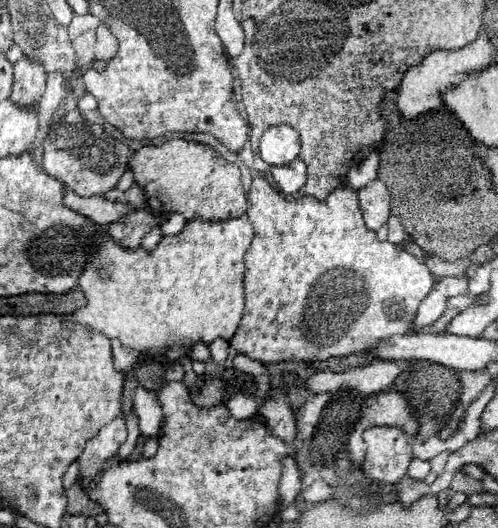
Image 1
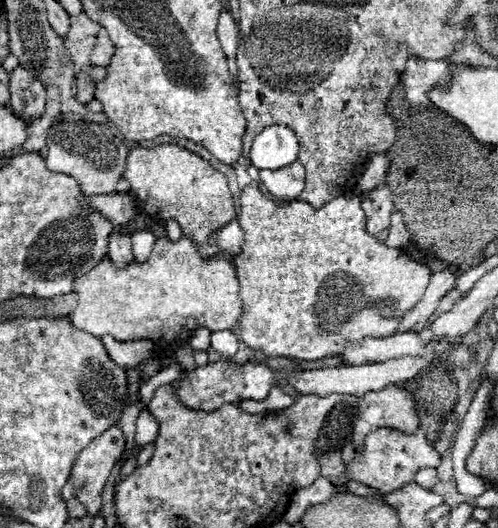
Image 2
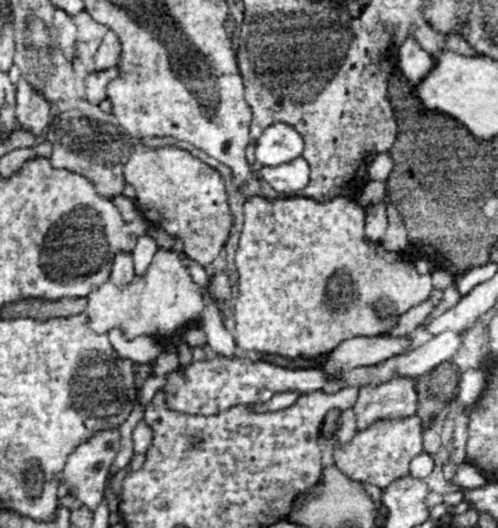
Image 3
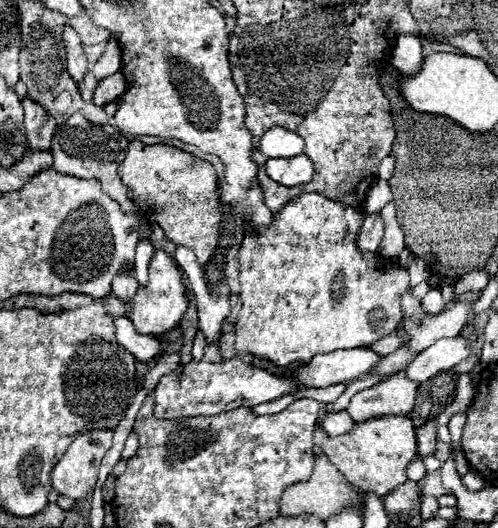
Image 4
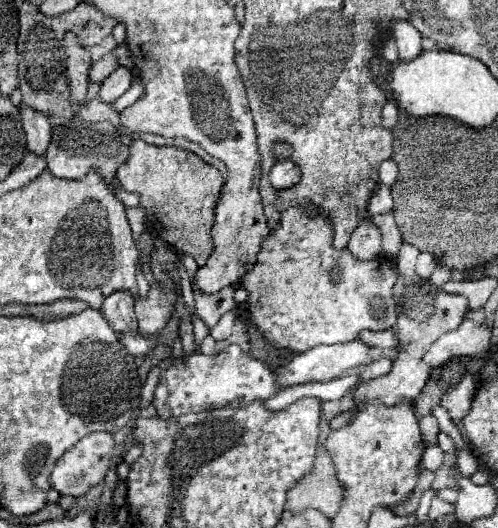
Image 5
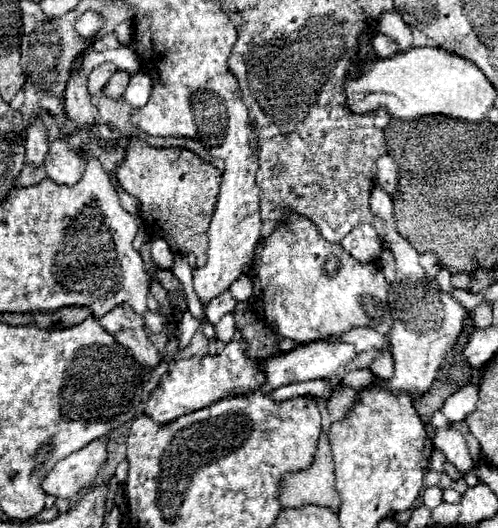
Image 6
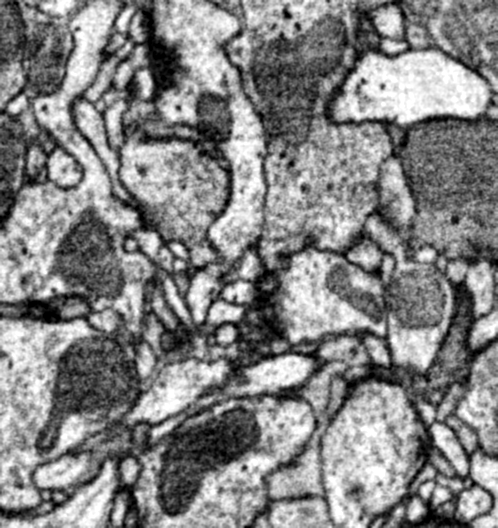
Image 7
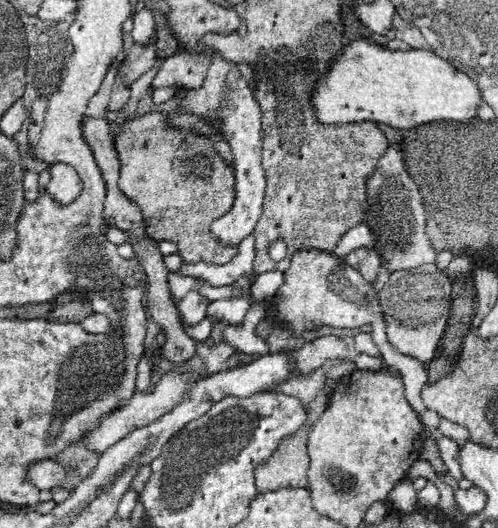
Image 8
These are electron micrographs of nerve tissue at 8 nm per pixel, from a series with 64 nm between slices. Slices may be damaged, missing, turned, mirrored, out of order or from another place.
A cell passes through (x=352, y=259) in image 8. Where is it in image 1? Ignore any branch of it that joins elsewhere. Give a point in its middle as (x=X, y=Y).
(x=374, y=200)

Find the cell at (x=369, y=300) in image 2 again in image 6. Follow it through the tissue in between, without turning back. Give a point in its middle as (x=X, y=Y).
(x=306, y=289)

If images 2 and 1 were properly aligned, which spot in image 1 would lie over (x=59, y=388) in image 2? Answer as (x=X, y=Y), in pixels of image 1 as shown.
(x=72, y=381)

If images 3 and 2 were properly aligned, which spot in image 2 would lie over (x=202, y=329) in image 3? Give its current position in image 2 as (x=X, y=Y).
(x=204, y=328)

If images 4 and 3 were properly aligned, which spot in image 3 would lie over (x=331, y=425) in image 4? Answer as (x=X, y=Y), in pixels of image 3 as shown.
(x=337, y=423)

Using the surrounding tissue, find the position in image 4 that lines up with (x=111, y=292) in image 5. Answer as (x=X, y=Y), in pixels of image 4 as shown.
(x=114, y=288)

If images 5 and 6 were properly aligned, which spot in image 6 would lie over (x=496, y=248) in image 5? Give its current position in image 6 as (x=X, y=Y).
(x=497, y=254)

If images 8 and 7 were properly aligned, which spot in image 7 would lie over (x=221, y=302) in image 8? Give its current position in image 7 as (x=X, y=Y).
(x=224, y=303)

